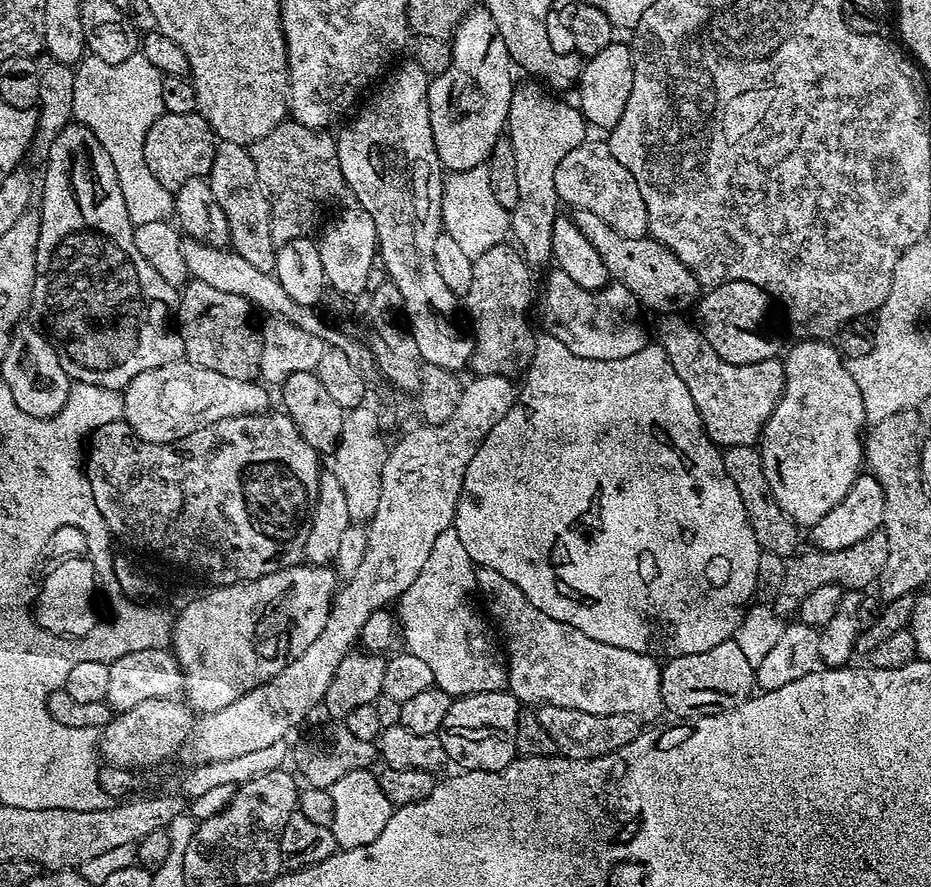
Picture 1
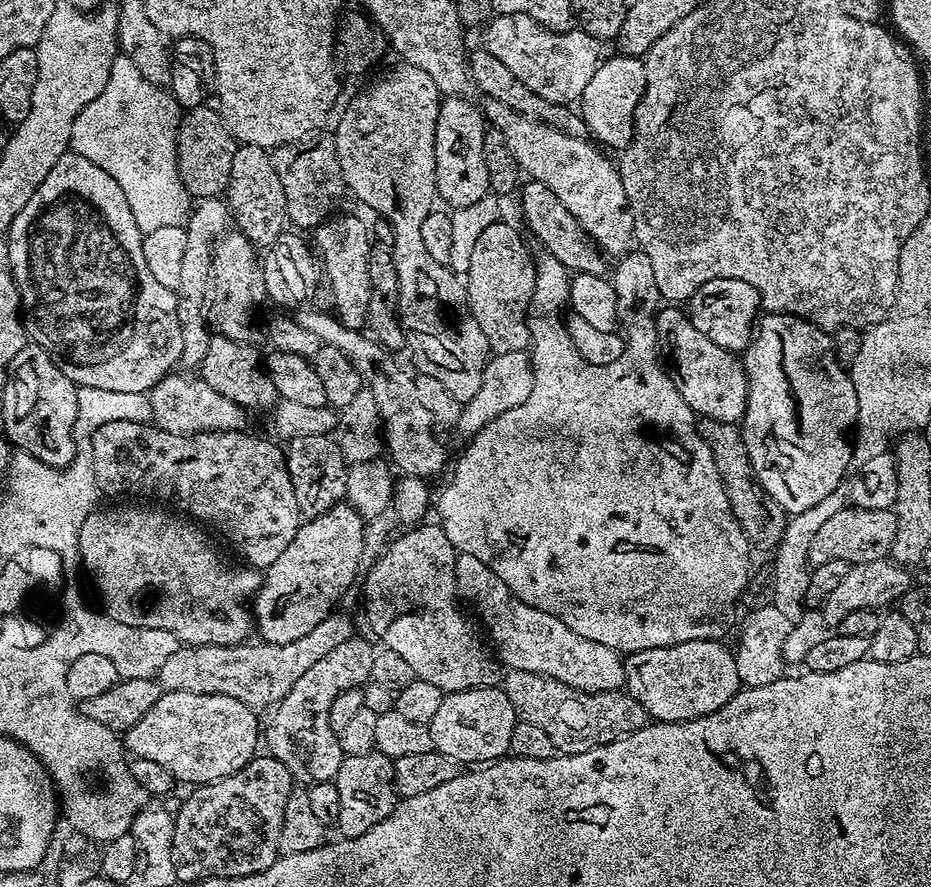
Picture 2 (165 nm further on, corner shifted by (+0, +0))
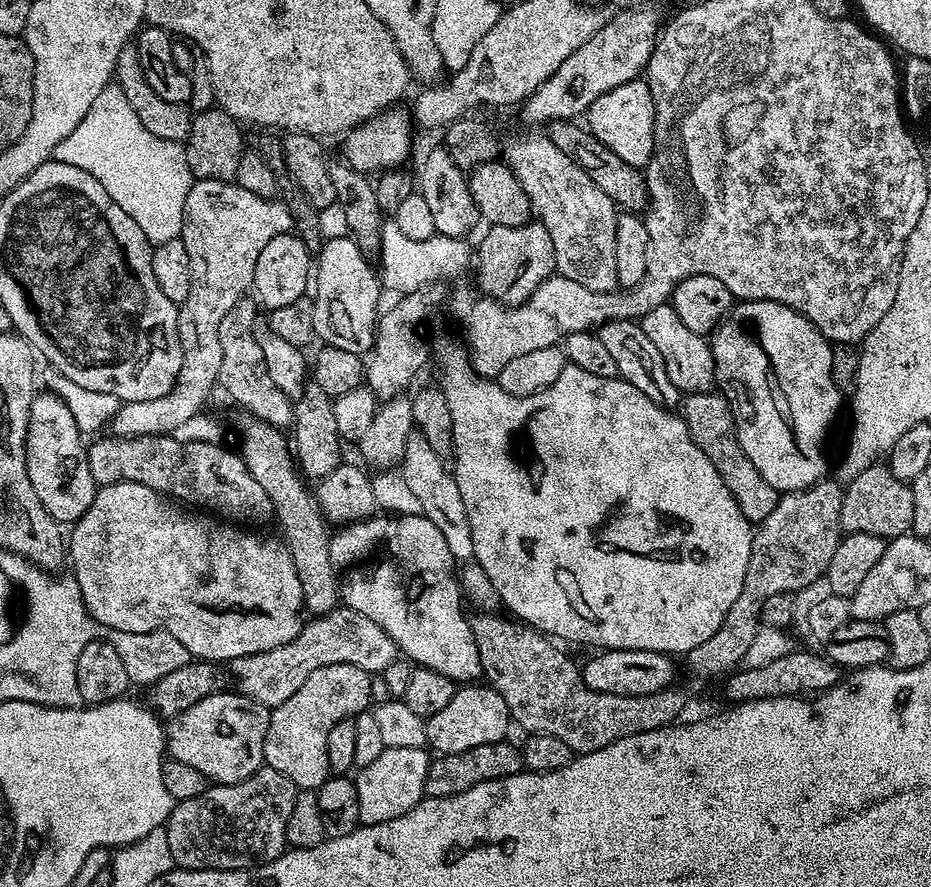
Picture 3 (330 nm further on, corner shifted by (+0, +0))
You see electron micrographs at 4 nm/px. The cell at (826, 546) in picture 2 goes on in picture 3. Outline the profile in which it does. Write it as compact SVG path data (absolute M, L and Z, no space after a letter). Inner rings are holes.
M887 463L870 465L854 482L844 488L844 501L840 511L840 531L847 534L861 532L891 538L912 532L914 522L914 494L911 483L894 478Z

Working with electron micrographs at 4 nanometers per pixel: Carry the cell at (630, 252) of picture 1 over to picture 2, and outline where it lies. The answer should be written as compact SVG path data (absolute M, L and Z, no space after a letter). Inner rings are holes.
M528 178L519 185L519 196L519 211L530 214L538 234L541 235L542 242L550 248L559 260L563 260L565 264L588 266L590 270L594 270L594 274L602 274L609 278L615 277L618 263L618 256L612 253L615 251L605 245L572 210L567 206L562 206L558 194L554 194L554 190L550 190L550 186L542 186L542 182Z

